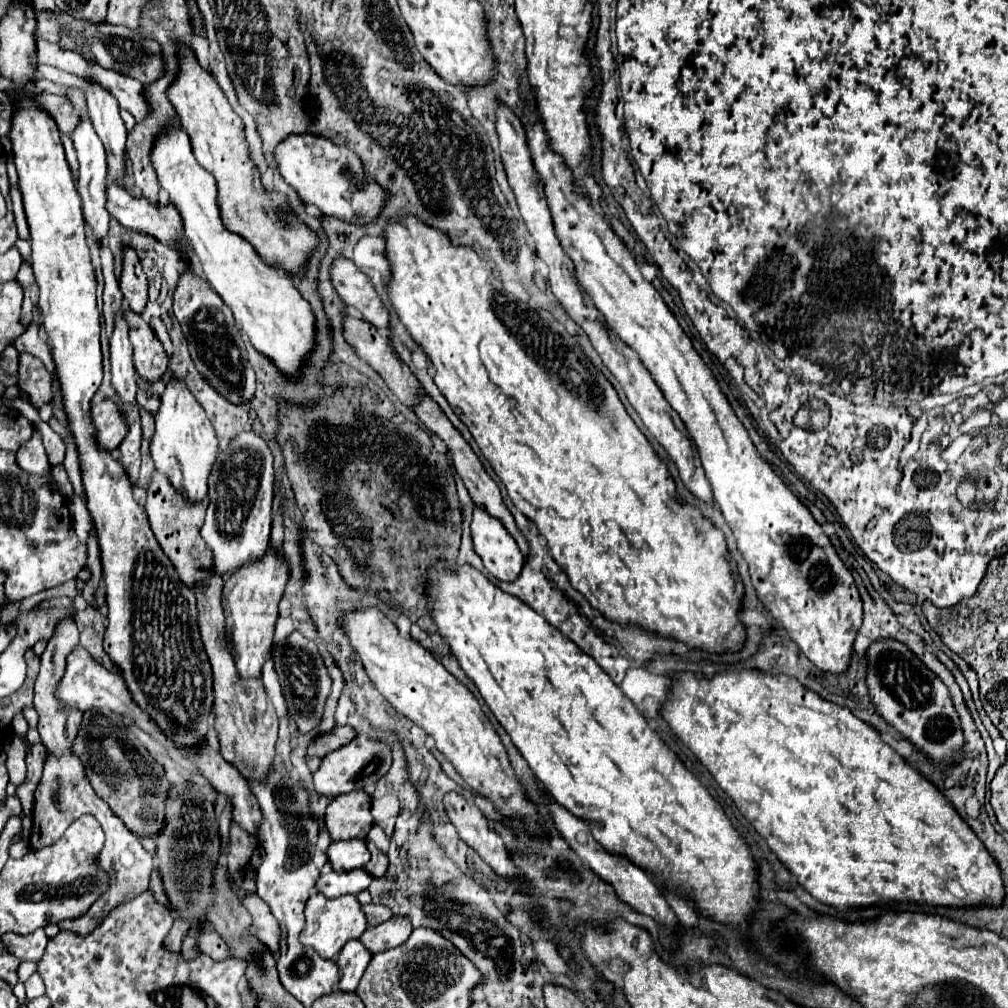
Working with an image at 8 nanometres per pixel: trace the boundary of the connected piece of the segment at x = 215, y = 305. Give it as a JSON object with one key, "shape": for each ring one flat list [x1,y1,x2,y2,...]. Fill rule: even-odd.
{"shape":[[187,264,173,294,173,312,189,342,189,352,201,378,207,380,231,404,249,404,255,398,255,372,247,360,241,334,235,330,231,310,223,304,219,294,215,294,209,284],[233,350,235,358,229,356]]}

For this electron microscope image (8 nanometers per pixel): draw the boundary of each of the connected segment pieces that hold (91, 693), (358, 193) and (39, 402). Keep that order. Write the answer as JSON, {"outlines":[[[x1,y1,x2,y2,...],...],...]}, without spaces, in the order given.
{"outlines":[[[77,644,75,650,71,650,71,654,67,656,67,670,65,670,63,680,61,680,59,686,57,686,57,696,59,696,59,700,61,700,63,704,67,704,67,706,77,706,82,712,99,708,99,710,110,710,117,712,117,714,121,716,133,718,133,722,135,722,139,728,143,728,147,734,153,734,165,748,171,748,171,744,173,744,173,742,167,740,167,736,153,724,153,720,151,720,145,712,141,712,141,708,133,702,133,698,131,698,131,694,129,694,129,690,127,690,123,678,117,676,117,674,113,674,113,672,109,672,109,670,105,670,101,664,97,664,97,662,91,658,91,654,89,654,81,644]],[[293,134,279,144,275,156,285,182,297,190,303,202,317,206,325,216,335,216,345,222,375,220,387,204,387,190,367,178,359,156,351,154,347,146,337,146,313,134]],[[31,354,19,356,19,388,29,396,29,404,35,410,53,402,51,384,53,378,39,358]]]}

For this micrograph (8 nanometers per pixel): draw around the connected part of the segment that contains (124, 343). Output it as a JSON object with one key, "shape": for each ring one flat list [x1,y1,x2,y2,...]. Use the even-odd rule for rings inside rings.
{"shape":[[123,310,115,316,115,330,109,338,111,346,111,372,113,372,113,388,117,390,121,402,133,404,137,382,135,382,135,364,133,364,133,348,129,342,129,328,123,320]]}

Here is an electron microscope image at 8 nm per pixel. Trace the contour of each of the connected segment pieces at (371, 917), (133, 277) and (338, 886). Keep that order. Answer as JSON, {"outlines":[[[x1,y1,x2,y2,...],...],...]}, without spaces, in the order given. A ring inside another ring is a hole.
{"outlines":[[[365,904,363,912,367,914,369,926,377,926,377,924,381,924,381,922,385,922,393,916,393,912,387,906,381,906,381,904]],[[123,248,123,274,119,280,127,306,135,314,143,314,147,304,147,276,141,270,139,258,133,248]],[[365,868,349,872,329,872,317,880,315,890,323,892,327,898,339,898,345,894,359,894,369,888,373,876]]]}

